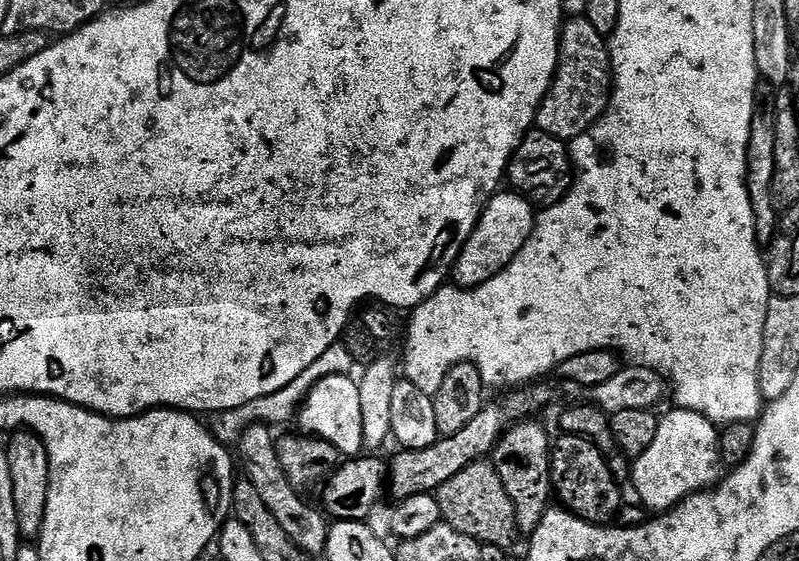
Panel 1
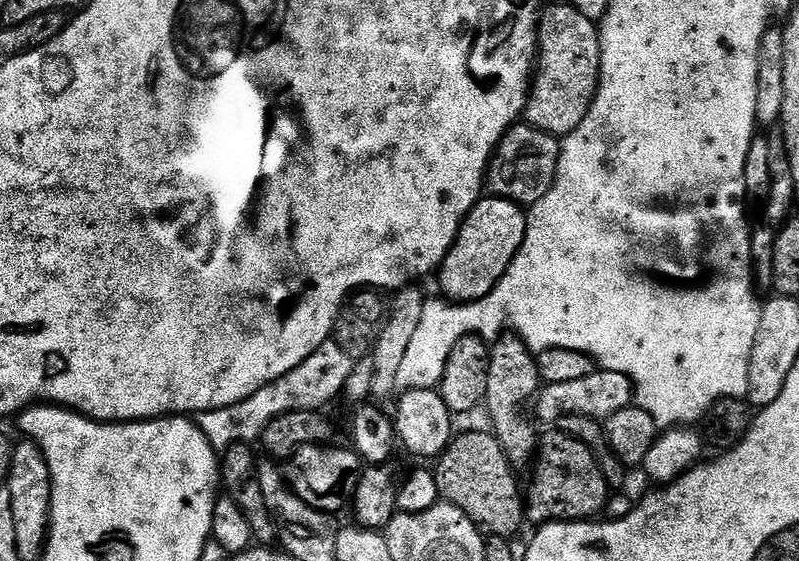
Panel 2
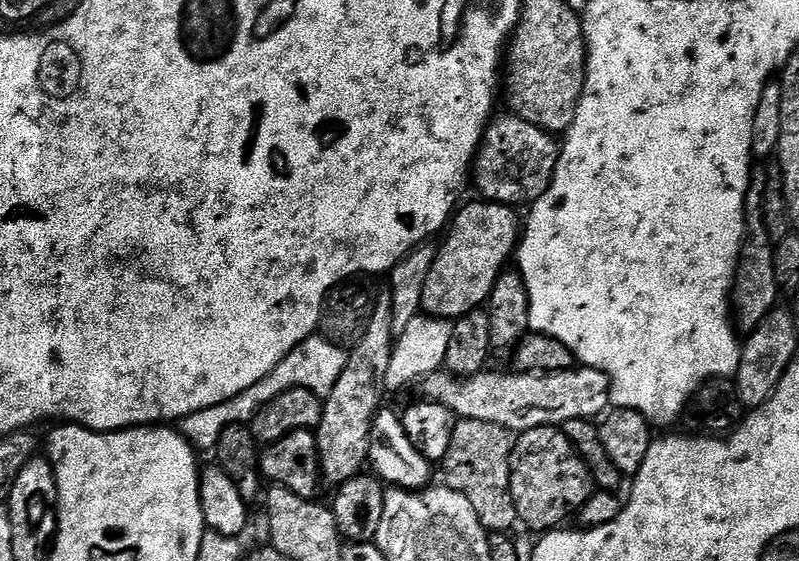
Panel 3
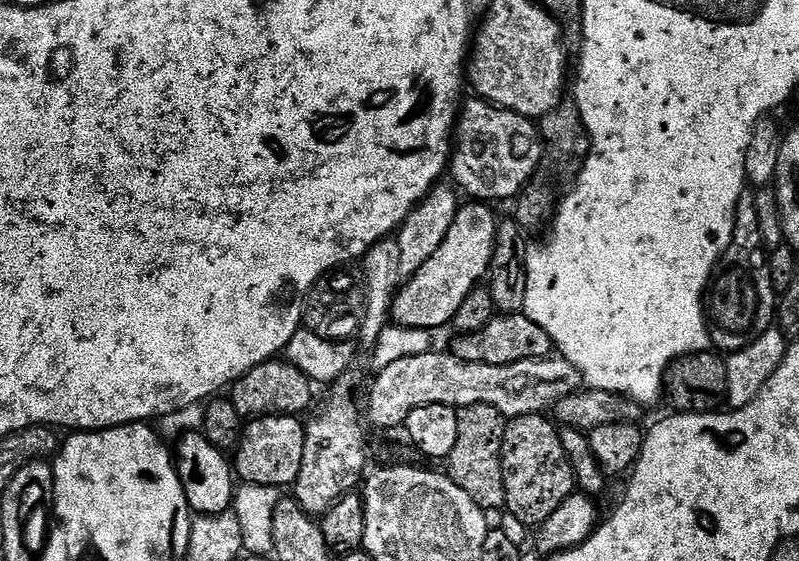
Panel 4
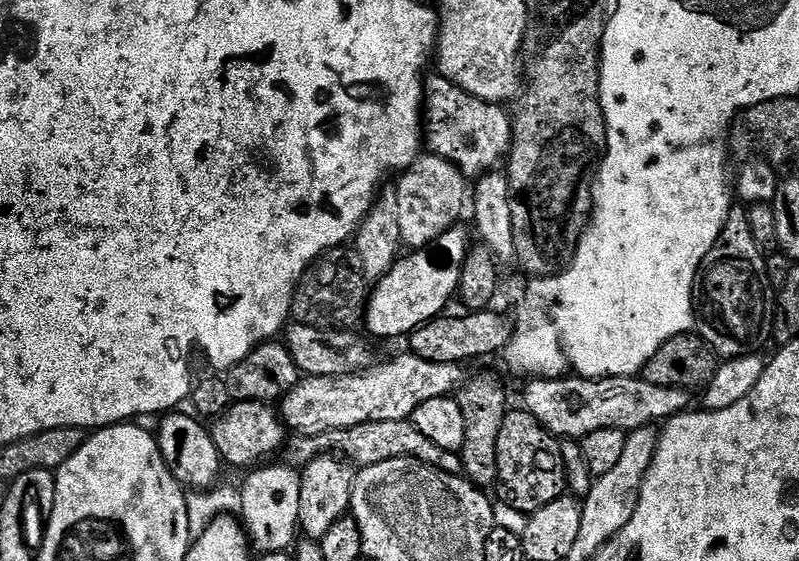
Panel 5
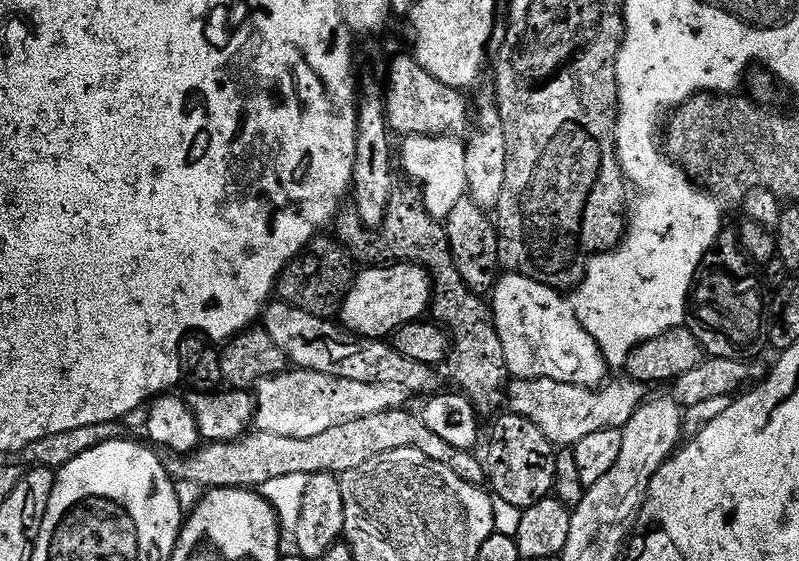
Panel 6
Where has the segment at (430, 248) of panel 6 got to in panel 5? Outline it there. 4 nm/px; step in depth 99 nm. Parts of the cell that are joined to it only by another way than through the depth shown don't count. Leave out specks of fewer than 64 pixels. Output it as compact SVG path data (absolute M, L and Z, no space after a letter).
M480 376L477 380L469 379L459 389L458 399L462 406L462 418L466 418L466 442L459 450L459 458L464 463L464 476L477 486L497 483L496 467L498 458L498 430L502 430L502 422L510 411L508 396L504 388L496 380L488 376Z

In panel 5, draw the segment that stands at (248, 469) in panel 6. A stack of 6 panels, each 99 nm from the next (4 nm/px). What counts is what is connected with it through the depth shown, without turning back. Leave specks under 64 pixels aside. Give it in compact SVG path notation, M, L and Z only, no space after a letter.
M411 419L366 422L362 426L341 428L339 432L323 432L320 436L293 435L282 449L282 456L288 459L285 461L297 470L303 469L305 464L325 454L339 454L360 468L374 466L378 462L390 462L390 458L411 456L413 460L420 460L451 476L464 476L464 463L460 461L459 455L450 450L442 450L442 446L434 446L434 442L430 442L430 438L422 434L422 430L412 425Z

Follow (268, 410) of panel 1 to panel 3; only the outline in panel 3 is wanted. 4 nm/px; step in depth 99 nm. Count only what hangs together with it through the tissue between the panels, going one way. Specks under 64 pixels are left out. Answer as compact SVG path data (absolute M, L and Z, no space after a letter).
M313 334L299 343L266 378L260 379L250 390L227 399L217 406L207 407L206 410L195 411L194 414L184 416L178 422L178 430L197 451L213 451L222 429L229 424L251 423L256 412L286 390L304 388L321 398L328 396L348 365L348 353L343 345L330 343L323 335Z

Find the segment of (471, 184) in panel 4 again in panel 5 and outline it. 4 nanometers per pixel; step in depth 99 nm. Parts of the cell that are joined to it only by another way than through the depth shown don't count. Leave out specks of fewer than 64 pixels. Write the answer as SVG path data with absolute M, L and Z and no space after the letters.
M429 75L424 89L426 115L422 120L427 151L449 160L465 178L479 178L497 171L512 151L512 116L504 110L499 104L474 98L474 94L462 90L444 76Z

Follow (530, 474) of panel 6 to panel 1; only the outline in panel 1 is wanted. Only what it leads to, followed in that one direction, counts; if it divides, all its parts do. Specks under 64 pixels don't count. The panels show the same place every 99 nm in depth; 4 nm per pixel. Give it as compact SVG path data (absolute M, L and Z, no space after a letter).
M561 435L552 448L552 491L555 499L573 516L588 524L608 526L617 519L622 505L622 485L610 474L606 458L586 438Z

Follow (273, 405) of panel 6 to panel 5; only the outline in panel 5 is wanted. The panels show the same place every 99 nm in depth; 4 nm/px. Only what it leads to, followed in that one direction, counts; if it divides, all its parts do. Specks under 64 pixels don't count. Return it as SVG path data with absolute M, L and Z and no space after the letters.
M415 354L396 356L389 364L379 364L367 372L352 372L349 376L301 379L294 390L279 401L280 419L298 436L320 436L323 432L339 432L341 428L362 426L366 422L406 420L422 402L452 396L466 380L461 365L426 362L426 358L418 358Z

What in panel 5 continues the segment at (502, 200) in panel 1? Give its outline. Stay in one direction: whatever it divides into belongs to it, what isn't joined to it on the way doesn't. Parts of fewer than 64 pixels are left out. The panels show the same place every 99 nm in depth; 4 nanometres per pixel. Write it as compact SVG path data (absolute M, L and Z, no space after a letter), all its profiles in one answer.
M457 226L439 236L427 248L408 254L412 256L401 255L396 265L375 281L371 289L366 305L369 330L376 336L404 336L436 319L457 295L460 271L469 251L468 232L464 226Z

